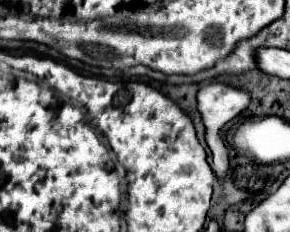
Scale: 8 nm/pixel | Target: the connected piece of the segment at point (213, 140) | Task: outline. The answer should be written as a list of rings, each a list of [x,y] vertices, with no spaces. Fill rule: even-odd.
[[[212,83],[198,91],[198,111],[206,125],[206,141],[212,149],[212,169],[218,177],[224,177],[228,169],[228,149],[220,131],[224,123],[232,121],[248,105],[250,95],[246,91],[222,83]]]

